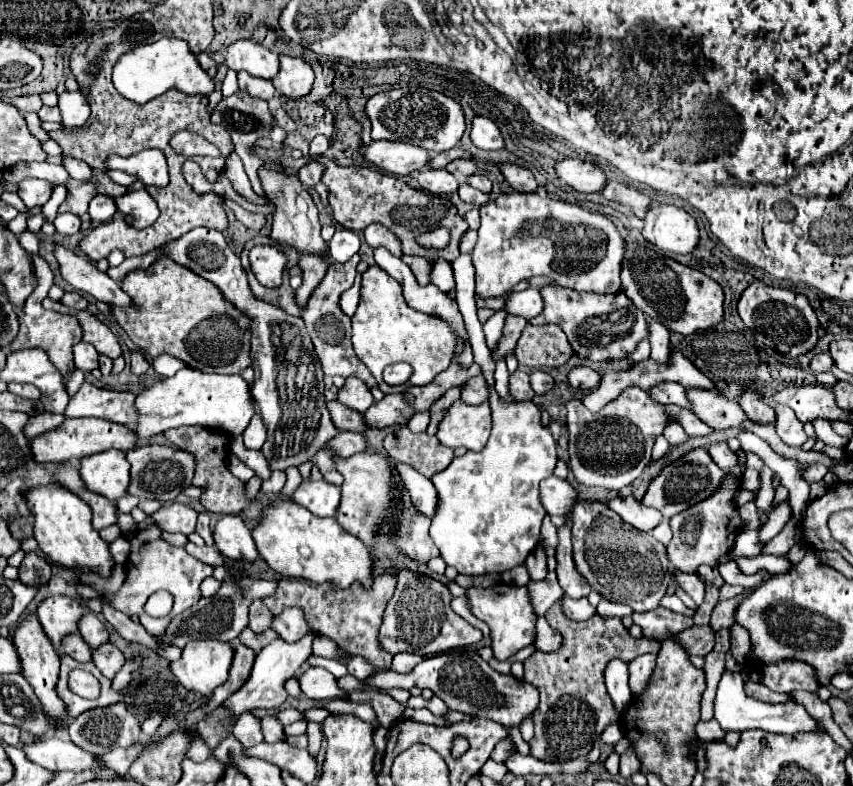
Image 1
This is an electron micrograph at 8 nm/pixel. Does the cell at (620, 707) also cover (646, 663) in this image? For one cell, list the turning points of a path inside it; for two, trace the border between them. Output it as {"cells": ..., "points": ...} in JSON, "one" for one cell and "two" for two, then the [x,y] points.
{"cells":"two","points":[[628,663],[628,682],[629,687],[631,688],[631,693],[633,694],[634,698]]}

